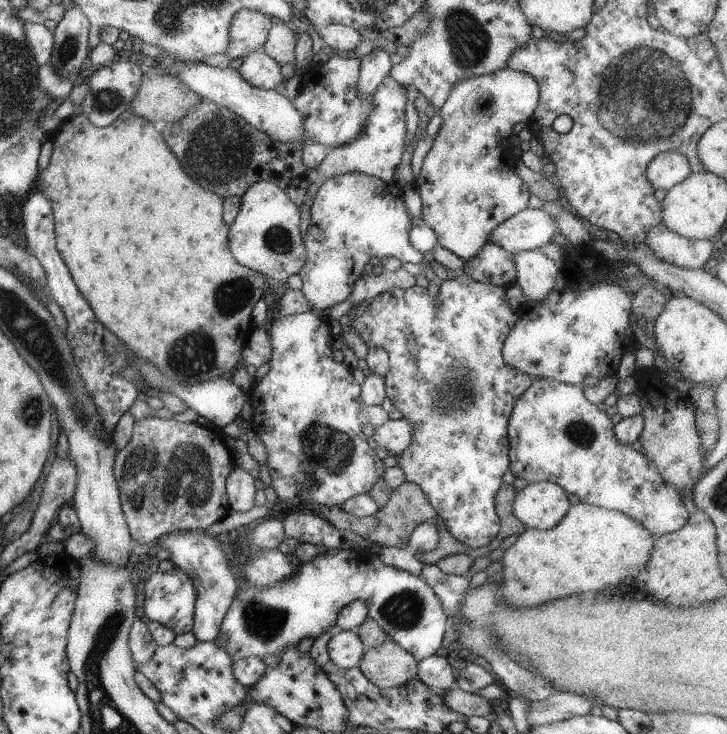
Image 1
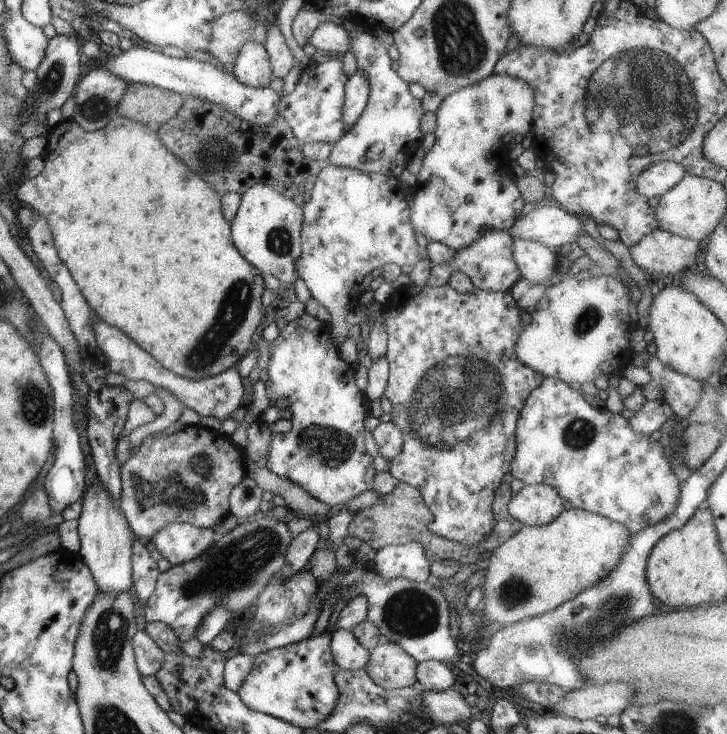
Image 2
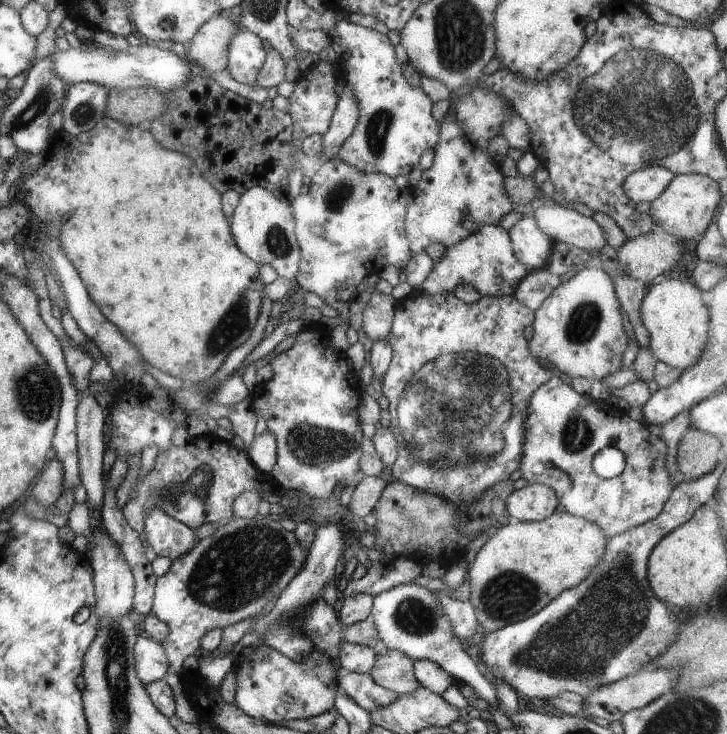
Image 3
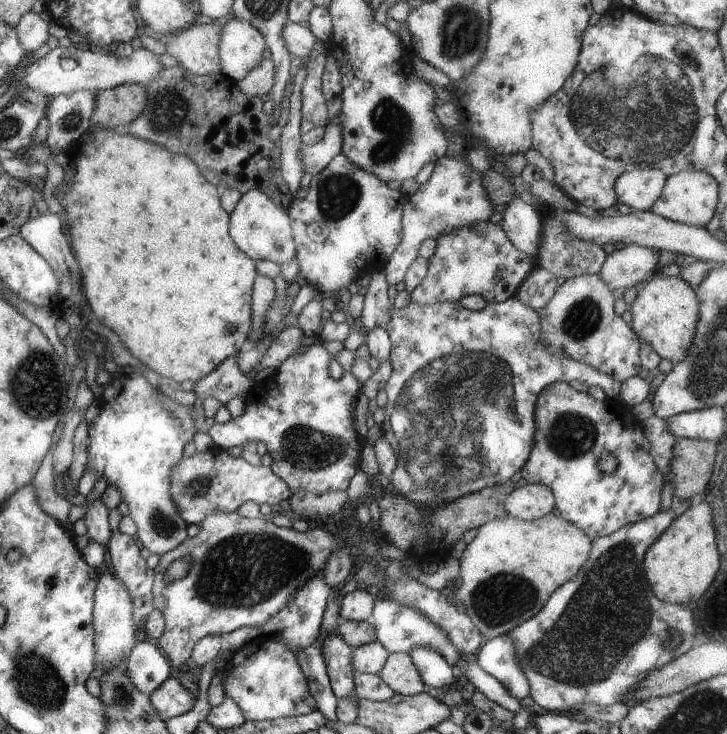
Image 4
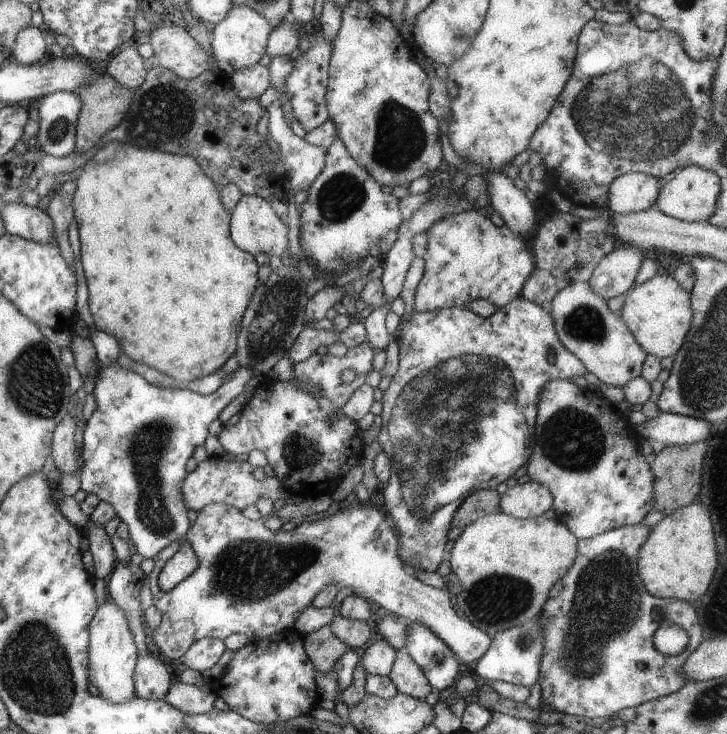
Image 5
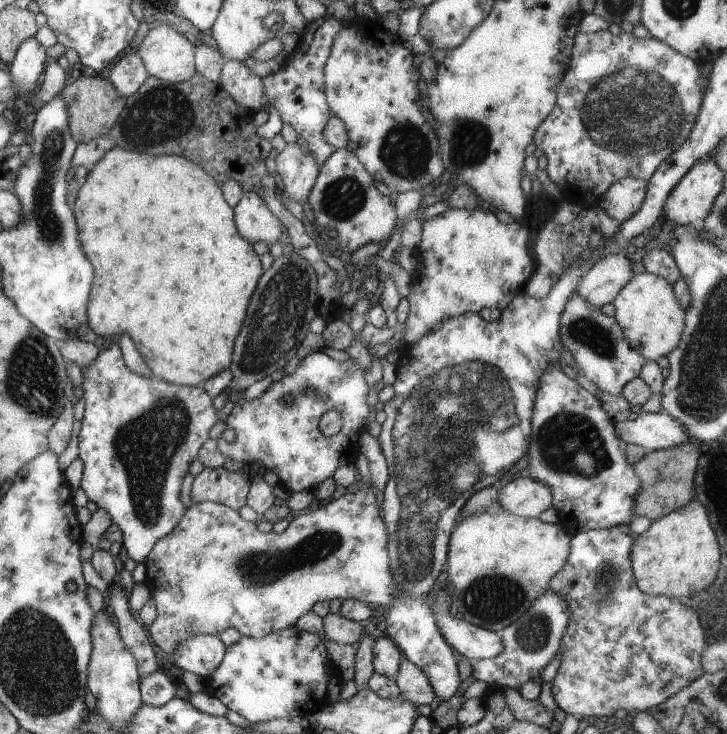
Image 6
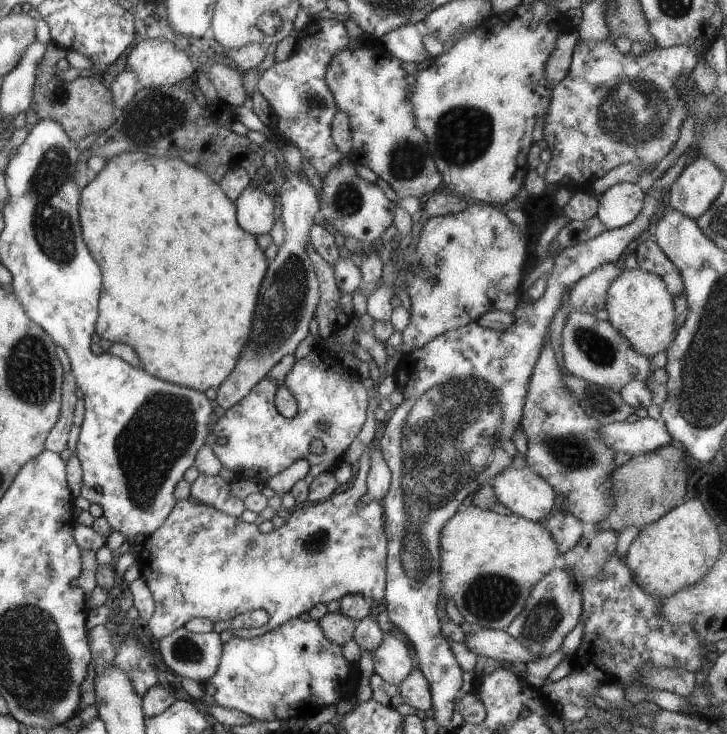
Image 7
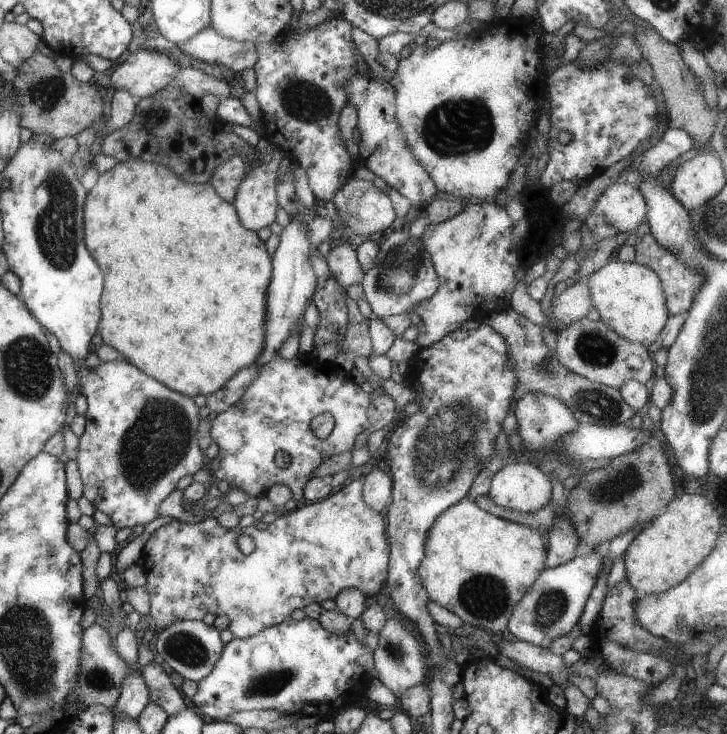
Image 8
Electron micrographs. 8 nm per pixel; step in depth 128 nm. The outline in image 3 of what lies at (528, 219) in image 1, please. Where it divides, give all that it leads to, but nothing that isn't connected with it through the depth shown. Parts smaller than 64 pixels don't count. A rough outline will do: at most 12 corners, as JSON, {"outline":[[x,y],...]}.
{"outline":[[548,202],[532,217],[552,243],[592,253],[606,243],[599,225]]}

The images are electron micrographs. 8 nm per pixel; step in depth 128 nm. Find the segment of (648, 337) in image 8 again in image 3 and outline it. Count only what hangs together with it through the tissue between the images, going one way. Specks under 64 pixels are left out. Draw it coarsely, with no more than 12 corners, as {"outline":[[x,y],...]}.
{"outline":[[649,286],[640,317],[657,361],[684,371],[708,342],[704,293]]}

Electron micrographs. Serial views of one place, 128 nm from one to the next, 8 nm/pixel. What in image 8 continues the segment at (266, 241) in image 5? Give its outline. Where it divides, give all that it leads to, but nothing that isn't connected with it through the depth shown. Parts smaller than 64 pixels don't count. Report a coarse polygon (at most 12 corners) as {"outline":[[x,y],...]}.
{"outline":[[275,162],[249,167],[231,203],[243,228],[275,220]]}

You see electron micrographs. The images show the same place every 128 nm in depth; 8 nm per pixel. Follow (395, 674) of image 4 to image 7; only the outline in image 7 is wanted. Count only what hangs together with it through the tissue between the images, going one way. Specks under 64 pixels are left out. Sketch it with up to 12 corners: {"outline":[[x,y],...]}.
{"outline":[[413,667],[398,689],[402,702],[424,711],[432,706],[427,679]]}

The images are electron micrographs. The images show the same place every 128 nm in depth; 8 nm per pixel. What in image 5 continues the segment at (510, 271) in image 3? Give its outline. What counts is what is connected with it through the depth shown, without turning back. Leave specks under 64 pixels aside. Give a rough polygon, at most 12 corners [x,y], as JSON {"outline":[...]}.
{"outline":[[461,211],[425,234],[418,313],[496,309],[535,267],[527,238]]}

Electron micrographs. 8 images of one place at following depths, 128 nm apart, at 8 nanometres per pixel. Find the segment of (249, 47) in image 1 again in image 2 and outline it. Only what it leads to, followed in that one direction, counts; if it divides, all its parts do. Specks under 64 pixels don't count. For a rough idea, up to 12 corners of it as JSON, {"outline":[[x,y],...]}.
{"outline":[[242,10],[213,19],[205,51],[225,67],[262,45],[263,20]]}

